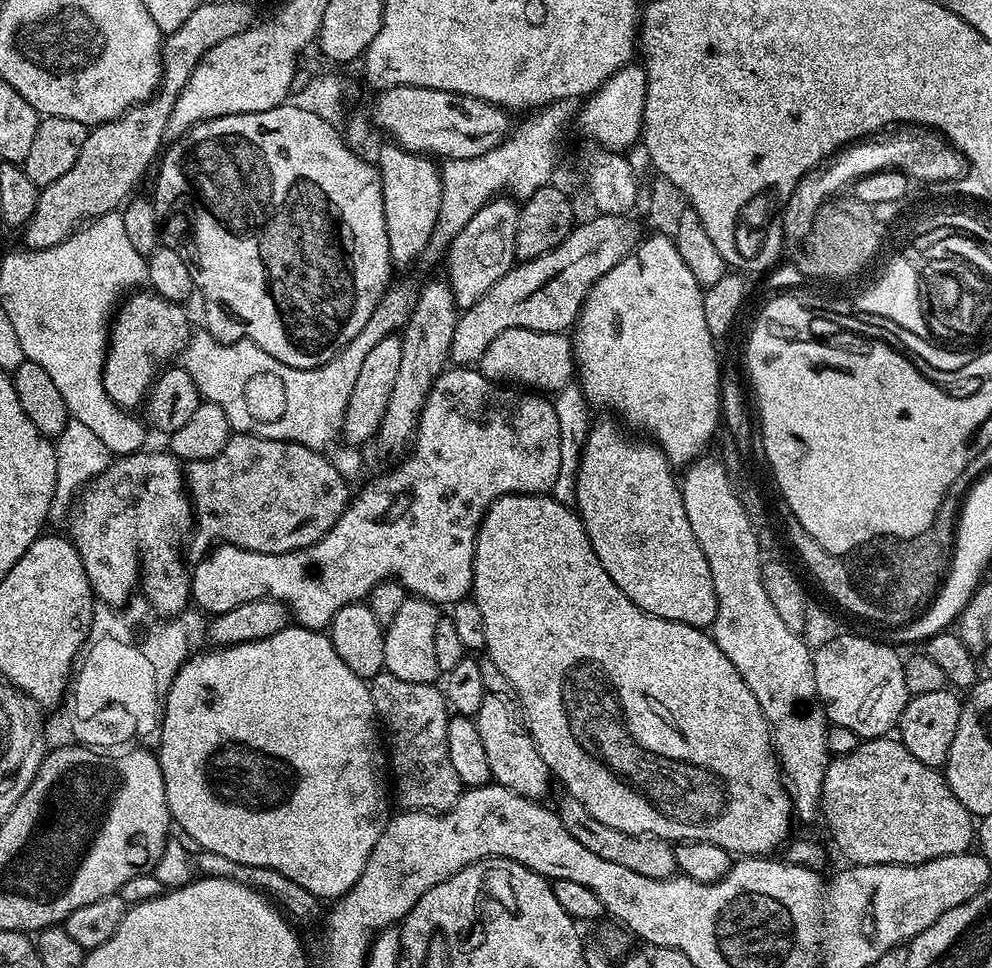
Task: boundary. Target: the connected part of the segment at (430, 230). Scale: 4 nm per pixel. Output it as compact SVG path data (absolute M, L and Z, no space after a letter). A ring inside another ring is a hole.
M395 142L385 145L378 159L380 189L386 218L386 238L390 242L393 265L400 269L423 257L424 248L434 234L438 210L442 210L441 165L427 155L408 152Z

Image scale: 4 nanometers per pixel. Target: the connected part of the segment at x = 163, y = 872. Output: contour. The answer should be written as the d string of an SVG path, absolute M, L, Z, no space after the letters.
M178 838L169 839L168 844L162 850L162 856L158 858L154 874L158 878L158 882L162 882L165 889L168 890L181 888L183 884L188 884L199 876L225 876L251 888L257 888L259 892L271 897L273 901L281 902L280 900L284 900L285 905L283 904L283 907L293 917L298 916L302 920L312 920L316 916L316 907L318 907L316 897L310 895L306 890L302 890L302 886L298 886L298 882L290 882L290 878L286 878L286 874L278 874L278 870L270 870L262 866L235 864L230 862L230 858L222 858L222 854L203 850L191 852L186 850L186 846L182 846L182 842Z

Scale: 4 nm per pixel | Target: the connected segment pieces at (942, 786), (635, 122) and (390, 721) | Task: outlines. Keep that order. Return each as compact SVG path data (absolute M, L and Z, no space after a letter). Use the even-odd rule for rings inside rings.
M891 735L874 736L865 739L857 748L850 750L850 754L832 756L829 759L826 778L822 782L820 812L822 813L822 820L824 816L825 822L828 823L828 832L832 835L832 840L836 843L837 850L848 859L845 861L851 862L853 865L921 864L922 862L930 862L934 858L942 858L950 854L969 851L974 844L974 817L971 812L966 810L966 806L962 806L962 802L958 802L954 790L950 790L945 773L918 762L918 758L914 758L914 754L910 754L910 750L906 750L906 746Z
M633 62L626 68L619 68L597 92L583 101L578 113L578 123L584 127L585 134L592 142L609 150L628 150L624 148L641 139L647 85L648 76L643 67Z
M385 671L379 672L370 681L370 687L376 715L386 733L386 755L390 761L390 776L394 781L394 796L395 799L396 796L400 799L399 807L413 812L449 812L458 802L462 785L458 773L450 763L450 746L446 746L446 726L450 719L448 697L436 684L406 682Z

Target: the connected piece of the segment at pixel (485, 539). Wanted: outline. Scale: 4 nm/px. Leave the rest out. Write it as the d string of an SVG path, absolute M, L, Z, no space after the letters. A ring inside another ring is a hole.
M510 494L503 496L493 502L487 514L484 515L484 521L480 524L480 529L476 535L476 549L474 550L474 578L472 579L471 599L475 600L478 610L482 610L482 619L486 625L486 649L487 659L494 662L494 666L498 666L498 670L502 670L502 674L506 674L506 678L512 684L512 691L515 699L520 699L519 707L522 709L522 719L528 729L528 733L534 738L534 742L538 746L538 754L542 758L542 762L546 762L548 771L565 789L567 795L572 796L578 802L582 802L582 806L594 818L598 818L598 822L602 822L602 826L614 826L614 830L622 830L631 836L656 836L660 840L669 842L679 842L682 840L701 840L702 842L710 842L714 846L722 846L722 850L731 852L740 858L764 858L785 841L789 839L788 831L792 828L792 820L794 821L794 805L791 796L788 795L786 781L780 770L780 762L776 758L776 745L772 742L772 729L768 727L768 720L764 716L762 706L758 706L758 698L754 698L754 694L750 694L750 686L746 686L746 682L742 678L742 674L738 674L738 670L734 670L734 662L730 662L730 658L726 658L726 654L722 654L722 650L718 650L715 640L703 628L695 628L694 626L686 626L682 622L670 622L658 618L649 612L643 612L638 606L634 606L634 602L630 602L630 598L626 598L626 594L622 594L622 590L618 590L618 586L614 586L614 582L610 578L610 574L606 574L606 570L602 570L602 562L598 562L598 554L594 554L594 546L590 546L590 538L584 529L584 523L580 521L580 513L575 507L558 502L551 494L535 496L534 494Z

